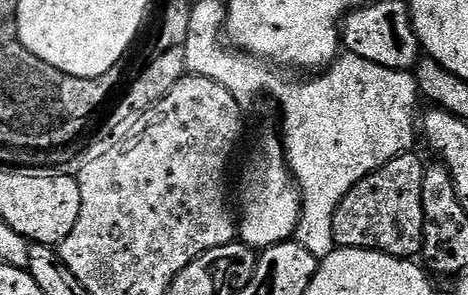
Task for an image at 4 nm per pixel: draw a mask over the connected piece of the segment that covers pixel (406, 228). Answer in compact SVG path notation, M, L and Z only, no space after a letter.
M402 153L396 155L391 161L387 161L387 165L383 165L379 169L375 169L370 175L367 177L363 177L363 181L359 181L355 184L351 190L347 193L347 197L343 197L343 201L340 205L335 209L335 213L333 214L333 242L336 244L338 248L346 247L347 249L359 249L360 247L365 251L382 251L384 255L390 255L391 257L395 257L396 259L407 259L412 260L414 257L420 256L421 254L421 246L423 245L423 225L425 224L425 218L423 217L423 173L425 172L426 164L424 162L421 163L421 159L417 156L417 153Z

